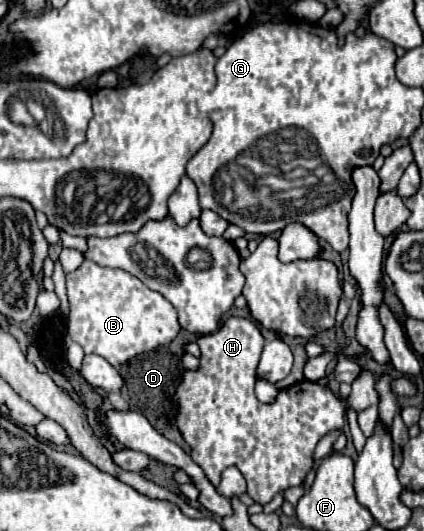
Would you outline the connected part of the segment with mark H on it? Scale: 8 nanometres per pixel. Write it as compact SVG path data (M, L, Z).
M230 317L216 333L202 335L198 339L198 345L202 349L200 369L186 371L176 391L176 401L178 401L176 425L180 427L186 443L192 449L194 463L198 463L204 469L206 479L212 485L220 483L220 475L226 467L236 465L248 481L248 495L260 505L266 505L276 493L282 493L288 487L302 485L304 477L314 469L316 443L326 433L334 429L342 429L346 407L348 407L346 401L356 401L356 411L376 405L376 389L372 389L372 385L376 383L376 375L366 371L354 381L354 389L348 397L336 395L330 387L324 387L320 383L300 381L280 391L274 403L268 403L268 405L260 403L254 395L254 383L256 383L256 365L264 347L264 337L260 329L248 319Z

